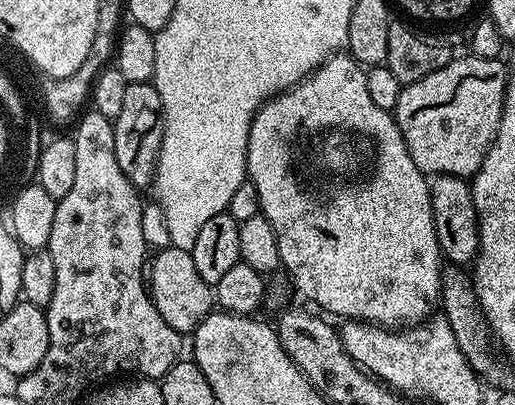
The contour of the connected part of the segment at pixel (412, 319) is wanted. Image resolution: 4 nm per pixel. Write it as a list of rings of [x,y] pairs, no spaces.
[[[350,55],[330,57],[324,65],[319,66],[310,77],[299,82],[294,89],[272,97],[259,108],[249,131],[247,144],[247,175],[257,191],[259,212],[262,217],[273,223],[277,235],[277,251],[281,251],[280,266],[291,276],[293,284],[299,288],[303,297],[312,301],[324,314],[336,313],[339,319],[348,321],[365,321],[369,325],[384,327],[410,327],[426,322],[436,312],[443,296],[441,271],[445,258],[439,252],[437,231],[433,227],[433,207],[431,206],[431,186],[428,178],[413,163],[409,147],[397,127],[394,116],[388,110],[377,107],[369,97],[369,83],[364,66]]]

